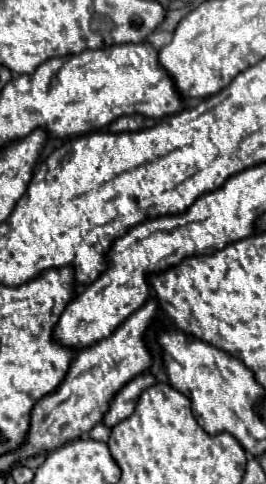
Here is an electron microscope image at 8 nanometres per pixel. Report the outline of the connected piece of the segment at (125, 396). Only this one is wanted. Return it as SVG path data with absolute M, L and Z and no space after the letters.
M145 373L145 375L139 375L135 377L133 381L129 381L117 395L115 399L111 401L111 409L109 413L103 417L103 425L107 427L115 427L117 423L125 421L137 407L137 399L139 395L149 389L151 385L155 385L157 379L151 375L151 373Z

